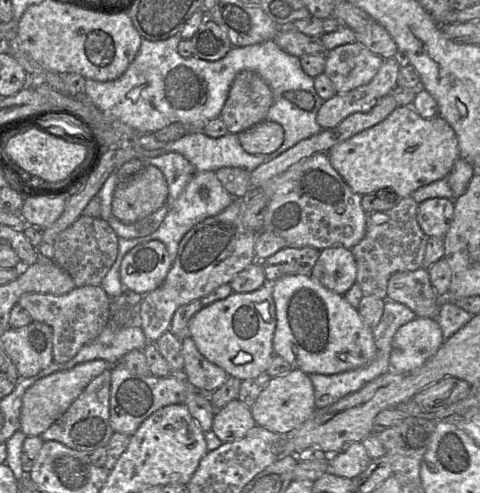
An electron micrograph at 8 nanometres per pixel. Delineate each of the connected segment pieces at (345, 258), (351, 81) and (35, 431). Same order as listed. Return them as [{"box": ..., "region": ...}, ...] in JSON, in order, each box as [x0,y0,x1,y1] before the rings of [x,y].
[{"box":[310,246,356,295],"region":[[[341,246],[320,251],[310,276],[328,290],[344,295],[356,283],[356,262],[352,251]]]},{"box":[324,41,384,93],"region":[[[354,41],[327,52],[324,73],[331,80],[336,93],[345,93],[369,83],[380,69],[384,59]]]},{"box":[20,359,110,437],"region":[[[95,359],[78,364],[70,370],[55,372],[38,380],[25,391],[22,397],[20,431],[26,437],[40,436],[62,416],[93,379],[110,367],[106,361]]]}]

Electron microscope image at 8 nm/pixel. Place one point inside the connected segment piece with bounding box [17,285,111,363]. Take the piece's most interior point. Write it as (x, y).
(76, 318)

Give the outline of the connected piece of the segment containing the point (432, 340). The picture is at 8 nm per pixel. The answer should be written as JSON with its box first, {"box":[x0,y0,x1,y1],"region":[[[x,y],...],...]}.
{"box":[389,317,444,373],"region":[[[417,317],[395,333],[389,357],[390,369],[408,373],[423,366],[444,342],[435,318]]]}

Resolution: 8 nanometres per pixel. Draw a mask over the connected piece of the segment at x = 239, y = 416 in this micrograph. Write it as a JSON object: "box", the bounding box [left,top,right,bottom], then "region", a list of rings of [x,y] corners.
{"box":[211,399,255,443],"region":[[[235,399],[215,412],[211,431],[227,443],[244,438],[255,426],[250,408]]]}

